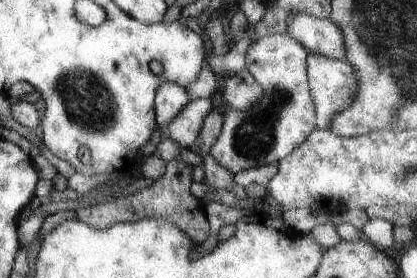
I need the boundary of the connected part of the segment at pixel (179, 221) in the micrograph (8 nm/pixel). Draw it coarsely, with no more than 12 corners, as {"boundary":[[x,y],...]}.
{"boundary":[[179,158],[137,193],[76,209],[105,229],[165,218],[201,245],[209,237],[193,168]]}

